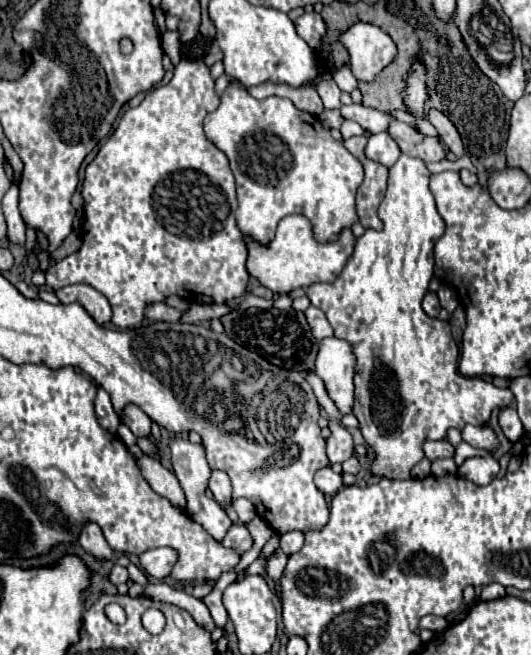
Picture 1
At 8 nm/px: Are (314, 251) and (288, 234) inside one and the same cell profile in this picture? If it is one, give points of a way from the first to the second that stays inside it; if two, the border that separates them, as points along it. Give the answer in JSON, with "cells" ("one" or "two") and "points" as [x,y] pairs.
{"cells":"one","points":[[300,248]]}

